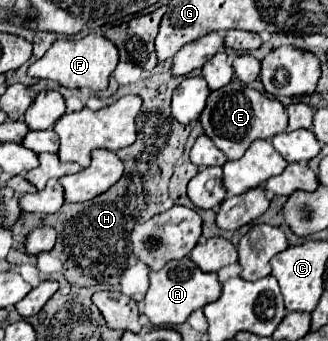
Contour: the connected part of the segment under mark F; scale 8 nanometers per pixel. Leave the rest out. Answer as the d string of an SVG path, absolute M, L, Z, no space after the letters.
M84 35L82 39L58 39L42 59L30 65L28 75L40 77L40 79L52 79L60 81L64 87L80 89L88 87L92 91L104 91L108 87L108 79L112 71L118 65L118 49L112 41L108 41L102 35Z

